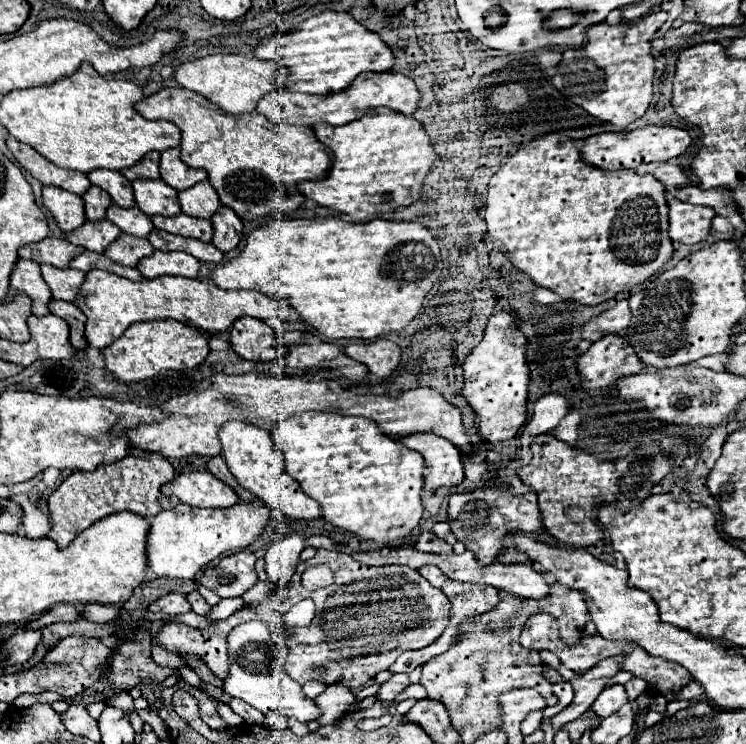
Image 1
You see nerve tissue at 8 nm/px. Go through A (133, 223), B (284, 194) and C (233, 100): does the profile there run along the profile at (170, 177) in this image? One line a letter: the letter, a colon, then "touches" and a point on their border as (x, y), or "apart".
A: apart
B: touches (192, 166)
C: apart

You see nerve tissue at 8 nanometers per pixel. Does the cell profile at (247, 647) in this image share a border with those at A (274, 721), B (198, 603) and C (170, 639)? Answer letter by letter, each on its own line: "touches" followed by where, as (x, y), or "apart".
A: touches (278, 712)
B: apart
C: touches (227, 652)

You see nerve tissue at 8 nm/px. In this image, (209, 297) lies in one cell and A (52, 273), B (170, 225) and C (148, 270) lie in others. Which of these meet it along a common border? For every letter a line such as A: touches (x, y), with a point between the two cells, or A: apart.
A: touches (80, 287)
B: apart
C: touches (171, 275)

